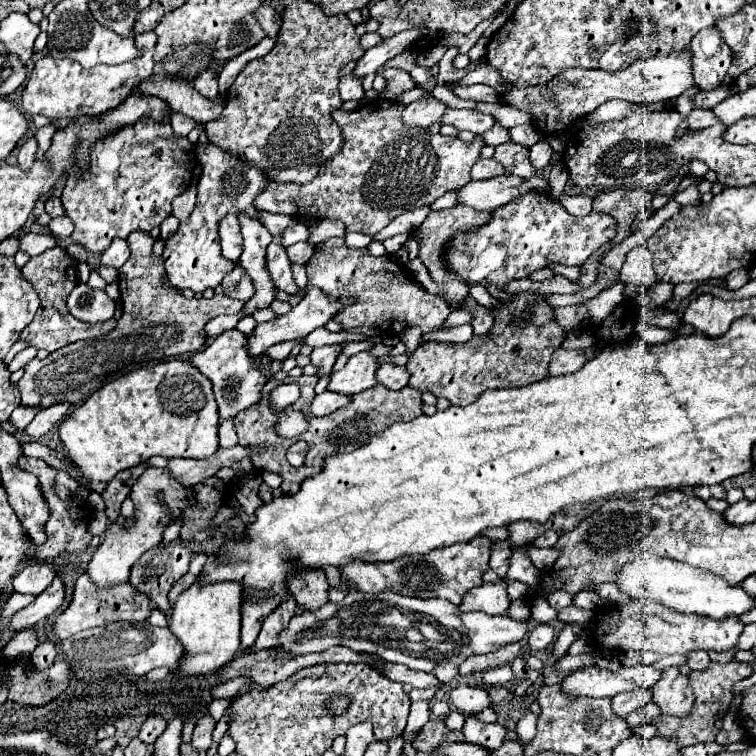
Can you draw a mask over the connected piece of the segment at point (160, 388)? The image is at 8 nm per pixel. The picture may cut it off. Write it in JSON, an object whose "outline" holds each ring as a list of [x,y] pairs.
{"outline":[[[161,361],[125,373],[97,389],[59,425],[69,459],[87,479],[111,481],[115,473],[153,455],[207,459],[217,447],[219,413],[211,381],[186,361]]]}

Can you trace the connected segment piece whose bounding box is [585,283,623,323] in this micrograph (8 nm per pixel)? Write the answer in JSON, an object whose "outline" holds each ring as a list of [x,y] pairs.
{"outline":[[[617,283],[613,287],[605,289],[603,293],[599,293],[597,297],[593,297],[591,301],[587,301],[585,307],[591,313],[591,321],[599,323],[599,321],[607,319],[621,303],[621,297],[623,297],[623,283]]]}

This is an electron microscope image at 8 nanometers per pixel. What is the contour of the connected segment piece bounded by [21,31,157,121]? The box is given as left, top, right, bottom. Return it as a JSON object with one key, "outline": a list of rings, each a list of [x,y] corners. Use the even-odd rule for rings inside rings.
{"outline":[[[153,31],[141,33],[135,37],[137,47],[141,49],[141,57],[121,63],[121,65],[95,65],[91,69],[83,69],[71,59],[55,59],[55,57],[43,57],[35,63],[31,77],[27,81],[27,87],[23,89],[23,111],[29,115],[45,115],[49,119],[77,119],[83,115],[99,115],[105,109],[117,107],[119,101],[127,99],[127,93],[131,89],[147,79],[153,73],[153,51],[155,51],[157,35]]]}

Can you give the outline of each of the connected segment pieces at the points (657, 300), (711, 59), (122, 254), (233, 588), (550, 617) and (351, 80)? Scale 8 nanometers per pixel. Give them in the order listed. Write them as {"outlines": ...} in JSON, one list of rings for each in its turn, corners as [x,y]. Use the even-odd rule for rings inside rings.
{"outlines":[[[[656,283],[649,291],[654,291],[652,301],[650,303],[650,309],[654,310],[657,307],[661,307],[671,298],[674,289],[672,283]]],[[[717,27],[701,29],[691,39],[691,49],[695,85],[701,91],[717,89],[723,83],[723,77],[727,75],[727,69],[733,59],[733,53],[729,45],[721,39]]],[[[115,239],[107,251],[101,255],[101,264],[121,269],[125,261],[129,259],[129,247],[123,239]]],[[[195,581],[187,591],[179,595],[173,605],[173,613],[169,617],[169,629],[183,643],[187,657],[181,661],[181,675],[195,673],[213,673],[221,669],[227,661],[231,661],[241,645],[241,601],[243,587],[235,581],[207,583]]],[[[539,597],[539,599],[535,599],[535,601],[533,601],[531,617],[533,617],[537,623],[549,623],[549,625],[555,625],[555,623],[557,623],[555,609],[547,603],[547,599],[545,599],[545,597]]],[[[345,75],[339,79],[339,95],[343,101],[349,99],[363,99],[363,85],[361,85],[361,77],[355,75]]]]}

